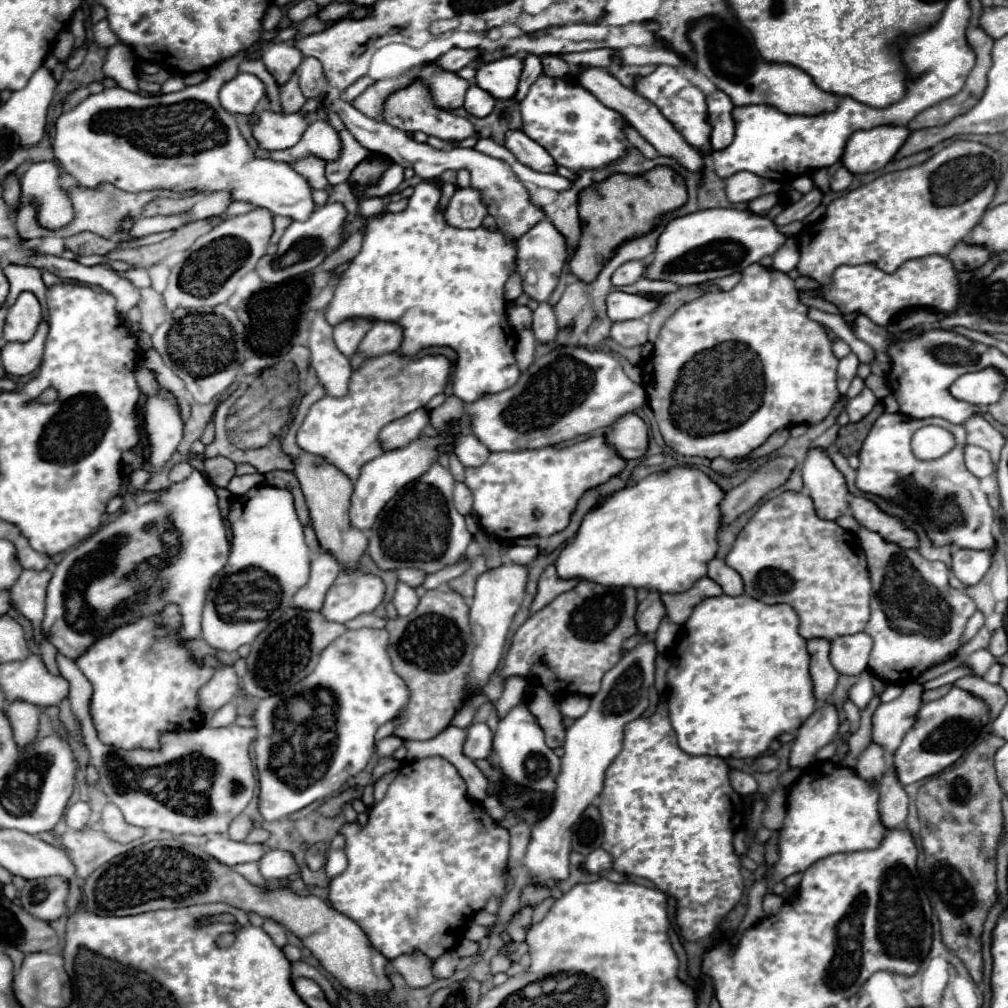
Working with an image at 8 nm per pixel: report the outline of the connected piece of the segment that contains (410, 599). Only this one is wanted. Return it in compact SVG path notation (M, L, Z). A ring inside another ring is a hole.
M397 583L393 603L395 603L395 607L397 607L397 613L399 613L399 615L409 615L409 613L417 607L419 597L415 595L415 589L413 589L413 587L409 587L407 583Z

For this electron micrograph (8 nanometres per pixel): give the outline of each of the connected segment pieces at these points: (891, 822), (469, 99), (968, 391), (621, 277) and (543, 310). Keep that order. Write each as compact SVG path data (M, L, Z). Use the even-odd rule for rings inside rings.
M889 769L879 783L879 817L887 829L905 827L907 819L907 793L899 785L895 771Z
M471 85L465 95L465 109L469 115L487 117L495 109L495 99L477 85Z
M989 367L977 373L961 375L949 391L959 401L967 401L973 405L991 405L999 401L1005 385L1005 377L997 369Z
M629 261L625 265L621 265L613 277L611 277L611 283L615 287L623 287L623 285L633 285L645 271L645 263L643 261Z
M541 303L535 311L533 311L533 325L531 325L535 337L539 343L547 345L555 341L555 335L559 331L557 327L557 319L553 315L553 309L549 303Z

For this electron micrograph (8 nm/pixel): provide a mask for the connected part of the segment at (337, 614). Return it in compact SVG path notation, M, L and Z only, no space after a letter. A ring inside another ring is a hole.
M359 569L341 571L327 591L321 615L335 623L345 623L361 613L371 613L383 601L385 585L375 575L363 575Z

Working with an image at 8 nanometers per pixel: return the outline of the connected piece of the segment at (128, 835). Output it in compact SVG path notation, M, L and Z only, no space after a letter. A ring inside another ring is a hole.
M109 803L109 805L103 809L101 831L103 831L109 839L113 839L113 841L117 841L117 843L135 841L135 839L139 839L139 837L145 833L145 829L141 829L141 827L127 825L127 823L123 821L121 811L119 811L113 803Z

